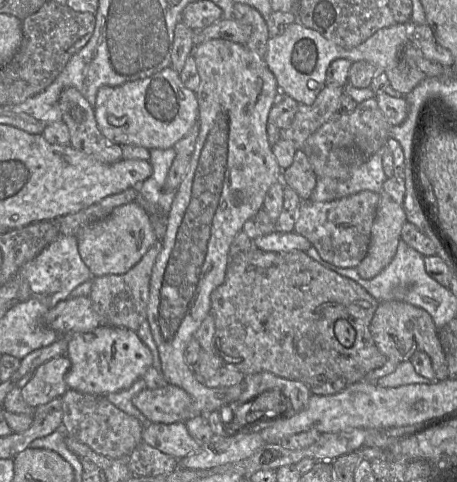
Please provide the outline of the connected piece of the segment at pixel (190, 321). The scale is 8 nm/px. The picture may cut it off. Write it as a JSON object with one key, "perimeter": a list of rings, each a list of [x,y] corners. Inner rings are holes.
{"perimeter":[[[210,39],[194,46],[200,83],[195,91],[199,106],[200,129],[190,165],[183,178],[167,217],[167,231],[150,281],[147,320],[156,343],[161,372],[168,384],[185,390],[197,406],[198,413],[207,415],[239,399],[244,385],[208,388],[184,360],[184,351],[203,320],[211,313],[211,293],[225,280],[230,261],[229,249],[244,223],[262,207],[269,188],[282,181],[283,170],[268,142],[269,111],[279,91],[276,78],[264,58],[245,44],[225,39]]]}

